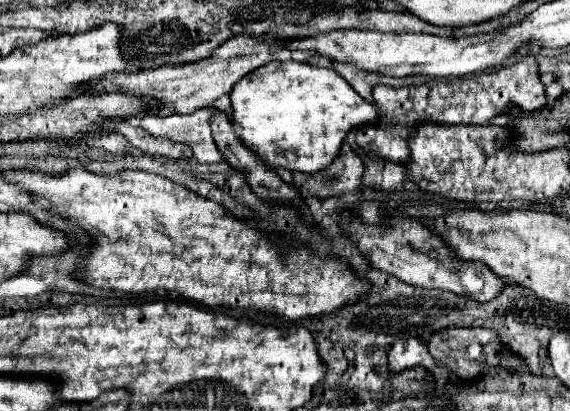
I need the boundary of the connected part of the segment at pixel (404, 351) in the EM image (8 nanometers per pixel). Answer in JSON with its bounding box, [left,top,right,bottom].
[387,338,451,384]

